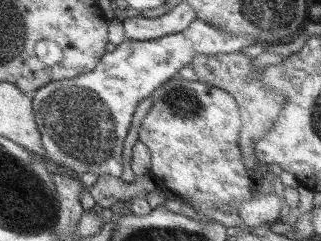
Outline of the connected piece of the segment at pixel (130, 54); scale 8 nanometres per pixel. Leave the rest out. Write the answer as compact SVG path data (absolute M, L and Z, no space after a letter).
M200 19L183 31L150 39L124 39L113 51L103 54L94 69L70 79L48 82L35 90L31 107L45 158L72 174L121 175L121 149L138 101L149 96L176 72L189 66L196 55L224 55L252 44L248 35L229 35Z

